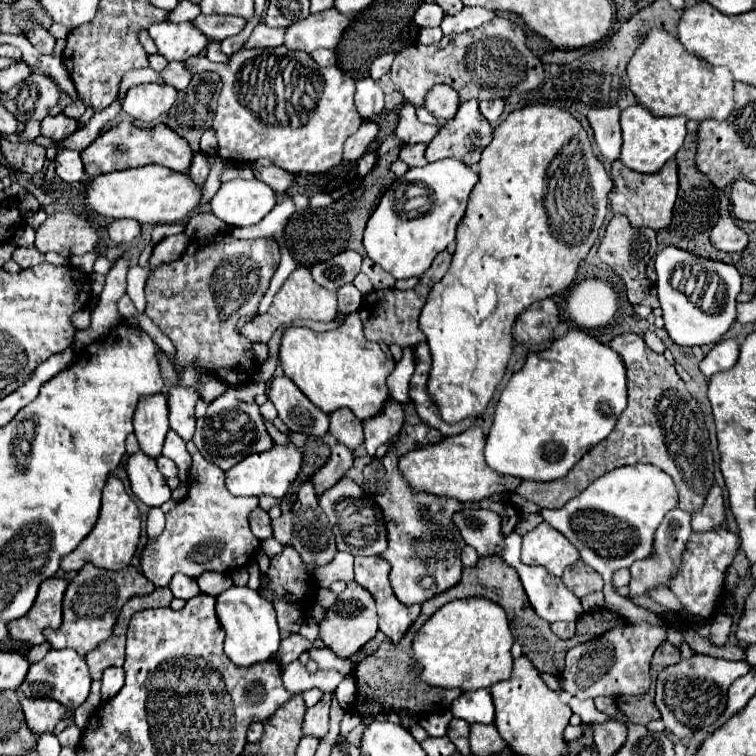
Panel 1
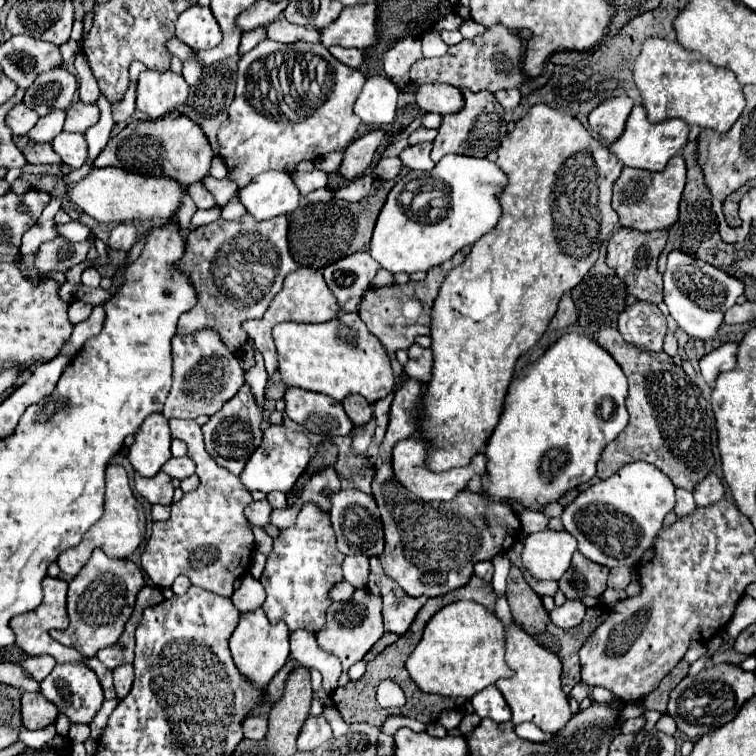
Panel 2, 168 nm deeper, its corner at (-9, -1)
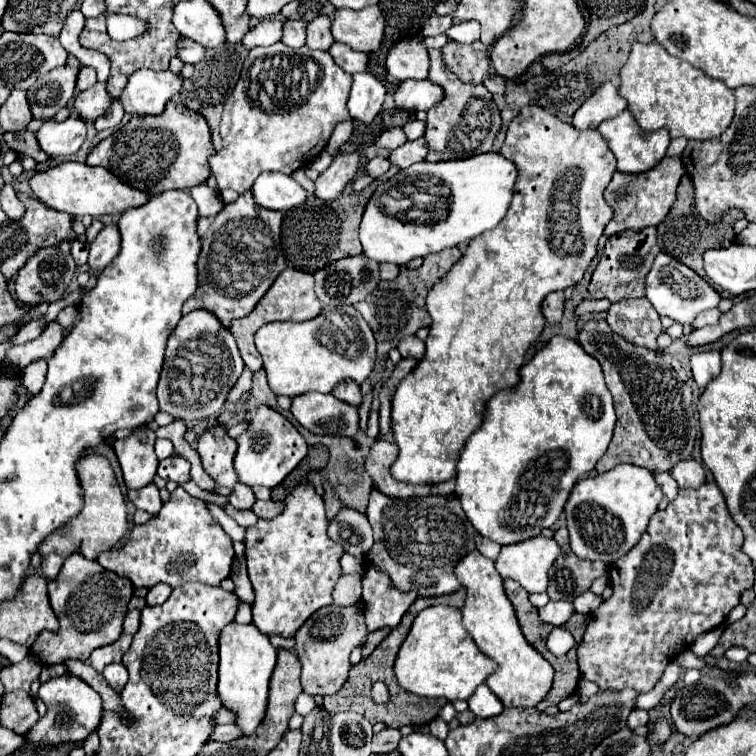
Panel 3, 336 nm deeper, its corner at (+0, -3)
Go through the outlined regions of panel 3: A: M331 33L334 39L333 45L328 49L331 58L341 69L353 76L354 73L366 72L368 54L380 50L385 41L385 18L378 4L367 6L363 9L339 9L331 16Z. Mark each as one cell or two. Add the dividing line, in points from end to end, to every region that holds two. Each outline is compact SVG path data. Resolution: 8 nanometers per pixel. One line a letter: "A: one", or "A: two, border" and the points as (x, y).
A: two, border (334, 42), (342, 42), (357, 51), (367, 54)

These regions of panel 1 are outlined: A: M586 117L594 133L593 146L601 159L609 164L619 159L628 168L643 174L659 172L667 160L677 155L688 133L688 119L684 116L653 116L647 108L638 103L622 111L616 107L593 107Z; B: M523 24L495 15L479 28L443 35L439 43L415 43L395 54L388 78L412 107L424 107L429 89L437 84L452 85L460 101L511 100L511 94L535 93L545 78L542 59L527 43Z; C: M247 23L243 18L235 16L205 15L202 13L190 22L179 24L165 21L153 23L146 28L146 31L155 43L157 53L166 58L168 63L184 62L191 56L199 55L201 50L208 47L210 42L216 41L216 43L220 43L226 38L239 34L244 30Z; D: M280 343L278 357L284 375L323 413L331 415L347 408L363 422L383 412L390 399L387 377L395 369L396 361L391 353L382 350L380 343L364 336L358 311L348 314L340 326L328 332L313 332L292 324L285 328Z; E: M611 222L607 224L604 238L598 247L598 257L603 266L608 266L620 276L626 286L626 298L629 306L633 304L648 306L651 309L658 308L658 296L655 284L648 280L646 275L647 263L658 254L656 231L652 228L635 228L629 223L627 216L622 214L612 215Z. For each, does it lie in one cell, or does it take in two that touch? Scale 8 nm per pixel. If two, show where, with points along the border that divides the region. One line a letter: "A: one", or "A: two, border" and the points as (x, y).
A: two, border (621, 111), (619, 125), (622, 142), (618, 155), (619, 158)
B: one
C: two, border (192, 21), (201, 32), (210, 41)
D: one
E: one

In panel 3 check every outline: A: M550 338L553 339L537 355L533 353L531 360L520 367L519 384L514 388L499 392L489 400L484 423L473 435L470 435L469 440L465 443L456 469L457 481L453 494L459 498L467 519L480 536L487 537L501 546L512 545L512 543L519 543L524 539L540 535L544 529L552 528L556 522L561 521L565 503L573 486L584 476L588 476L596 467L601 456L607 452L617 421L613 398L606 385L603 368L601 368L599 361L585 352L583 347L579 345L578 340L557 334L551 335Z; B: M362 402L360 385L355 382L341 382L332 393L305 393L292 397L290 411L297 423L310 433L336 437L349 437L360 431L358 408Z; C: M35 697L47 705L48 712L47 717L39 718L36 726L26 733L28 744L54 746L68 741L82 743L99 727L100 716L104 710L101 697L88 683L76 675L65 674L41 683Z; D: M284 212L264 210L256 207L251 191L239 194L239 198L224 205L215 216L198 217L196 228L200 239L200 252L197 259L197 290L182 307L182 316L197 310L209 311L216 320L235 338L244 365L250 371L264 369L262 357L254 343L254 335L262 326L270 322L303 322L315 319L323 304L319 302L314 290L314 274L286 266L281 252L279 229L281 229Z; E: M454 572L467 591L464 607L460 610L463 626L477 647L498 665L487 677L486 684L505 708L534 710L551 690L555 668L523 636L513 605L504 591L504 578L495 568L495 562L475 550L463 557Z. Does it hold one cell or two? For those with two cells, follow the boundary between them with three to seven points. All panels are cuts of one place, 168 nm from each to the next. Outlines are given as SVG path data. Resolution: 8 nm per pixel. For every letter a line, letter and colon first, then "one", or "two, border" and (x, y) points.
A: one
B: two, border (331, 394), (338, 400), (357, 408)
C: one
D: two, border (286, 266), (256, 303), (254, 309), (245, 316), (234, 318), (229, 323), (228, 329)
E: one

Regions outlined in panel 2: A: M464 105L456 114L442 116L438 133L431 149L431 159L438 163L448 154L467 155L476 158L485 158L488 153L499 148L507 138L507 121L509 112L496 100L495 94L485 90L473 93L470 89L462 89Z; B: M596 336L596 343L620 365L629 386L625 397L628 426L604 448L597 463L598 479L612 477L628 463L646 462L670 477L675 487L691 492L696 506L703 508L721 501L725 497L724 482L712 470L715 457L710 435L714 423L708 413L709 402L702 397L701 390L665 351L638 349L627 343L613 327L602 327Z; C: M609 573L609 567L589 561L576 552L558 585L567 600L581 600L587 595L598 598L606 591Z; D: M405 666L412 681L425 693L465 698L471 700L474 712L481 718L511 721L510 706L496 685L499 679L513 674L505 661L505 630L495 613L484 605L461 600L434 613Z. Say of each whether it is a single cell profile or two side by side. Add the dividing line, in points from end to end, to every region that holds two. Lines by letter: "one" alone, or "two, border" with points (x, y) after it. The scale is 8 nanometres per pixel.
A: one
B: two, border (712, 472), (701, 479), (691, 492)
C: one
D: two, border (495, 684), (482, 688), (471, 700)

